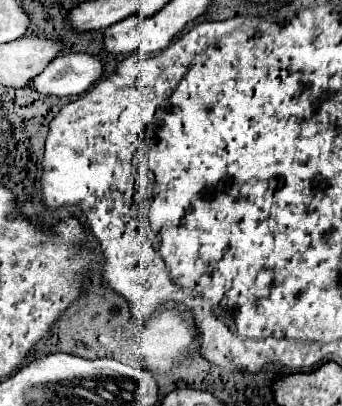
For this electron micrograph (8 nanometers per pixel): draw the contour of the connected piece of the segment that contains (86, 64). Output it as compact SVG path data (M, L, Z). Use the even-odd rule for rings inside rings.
M64 54L54 58L48 68L30 80L30 88L46 96L80 96L100 80L102 72L104 64L98 56Z

